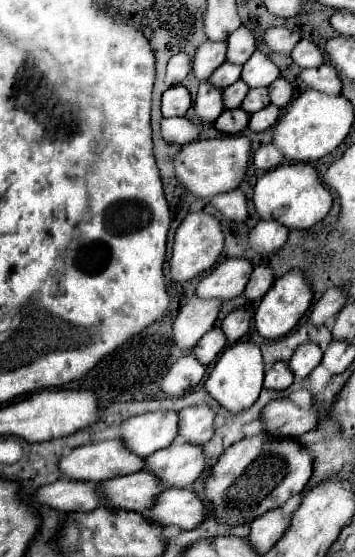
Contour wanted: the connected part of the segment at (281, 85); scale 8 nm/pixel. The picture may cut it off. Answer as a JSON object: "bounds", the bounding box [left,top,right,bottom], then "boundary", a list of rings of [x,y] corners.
{"bounds":[270,77,292,107],"boundary":[[[278,77],[270,87],[270,101],[272,105],[278,105],[278,107],[286,107],[292,99],[292,85],[284,79],[284,77]]]}

